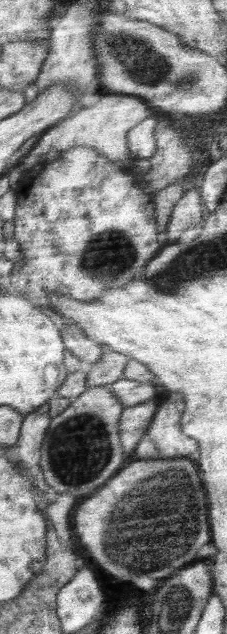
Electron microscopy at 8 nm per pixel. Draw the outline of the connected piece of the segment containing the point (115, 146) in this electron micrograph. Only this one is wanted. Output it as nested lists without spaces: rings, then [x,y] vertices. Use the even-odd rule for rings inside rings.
[[[105,92],[95,104],[80,106],[73,116],[62,120],[61,123],[56,123],[49,130],[44,131],[42,138],[38,140],[37,146],[23,158],[19,167],[28,170],[37,163],[41,163],[45,158],[45,154],[51,148],[61,152],[75,147],[94,148],[94,151],[101,156],[116,161],[119,165],[129,166],[129,164],[132,164],[129,132],[148,116],[149,106],[143,104],[139,97],[123,93]]]

